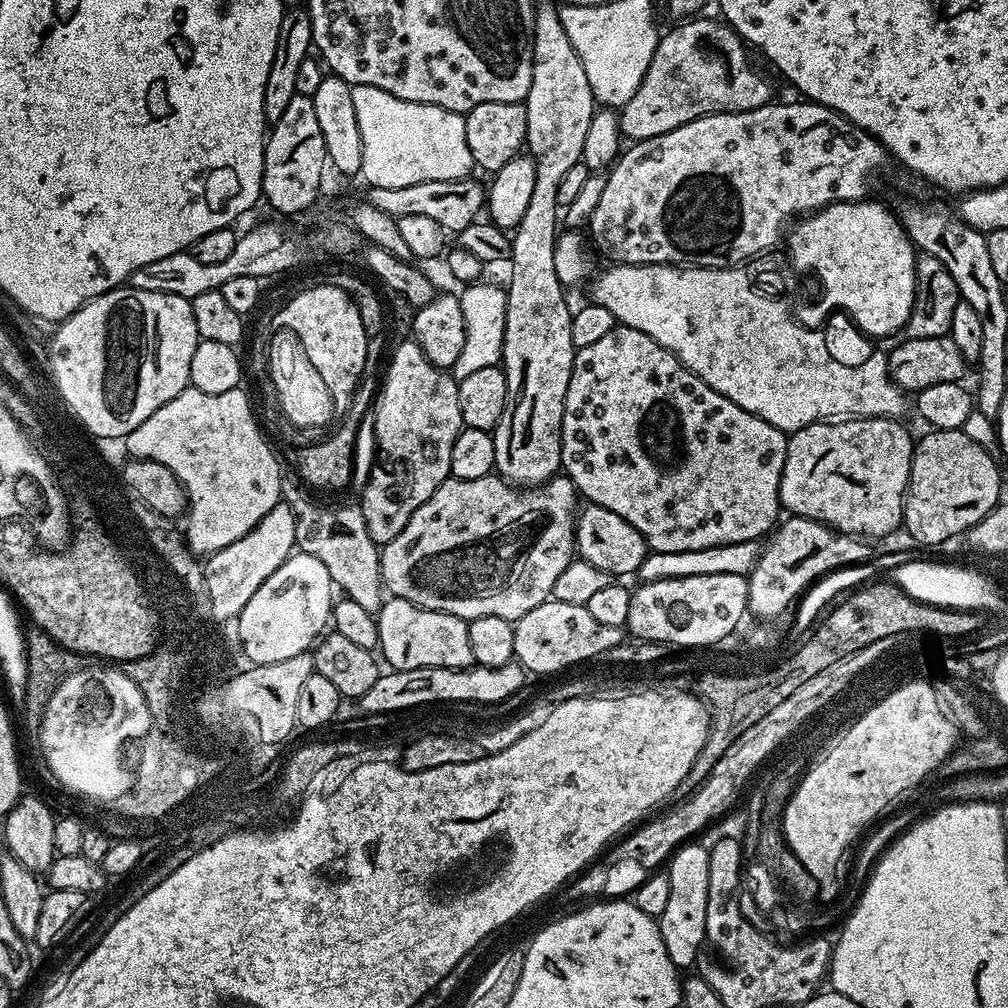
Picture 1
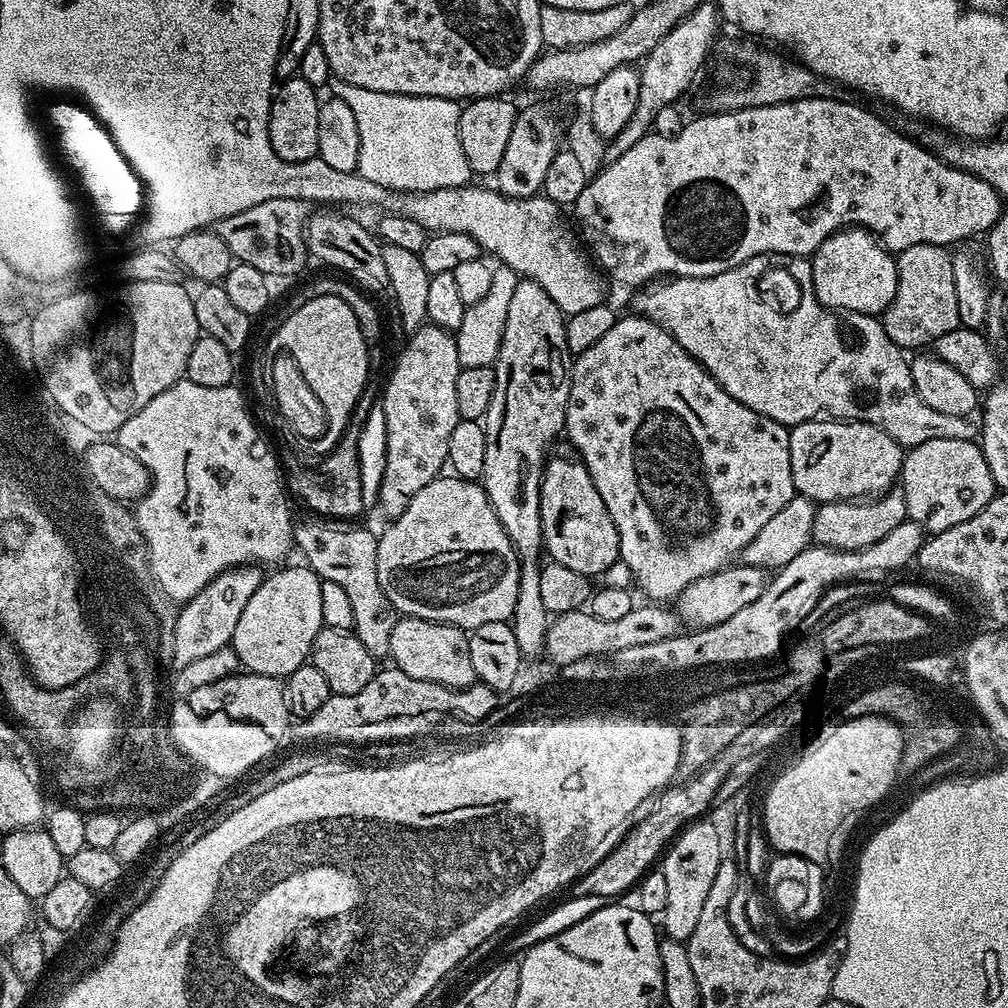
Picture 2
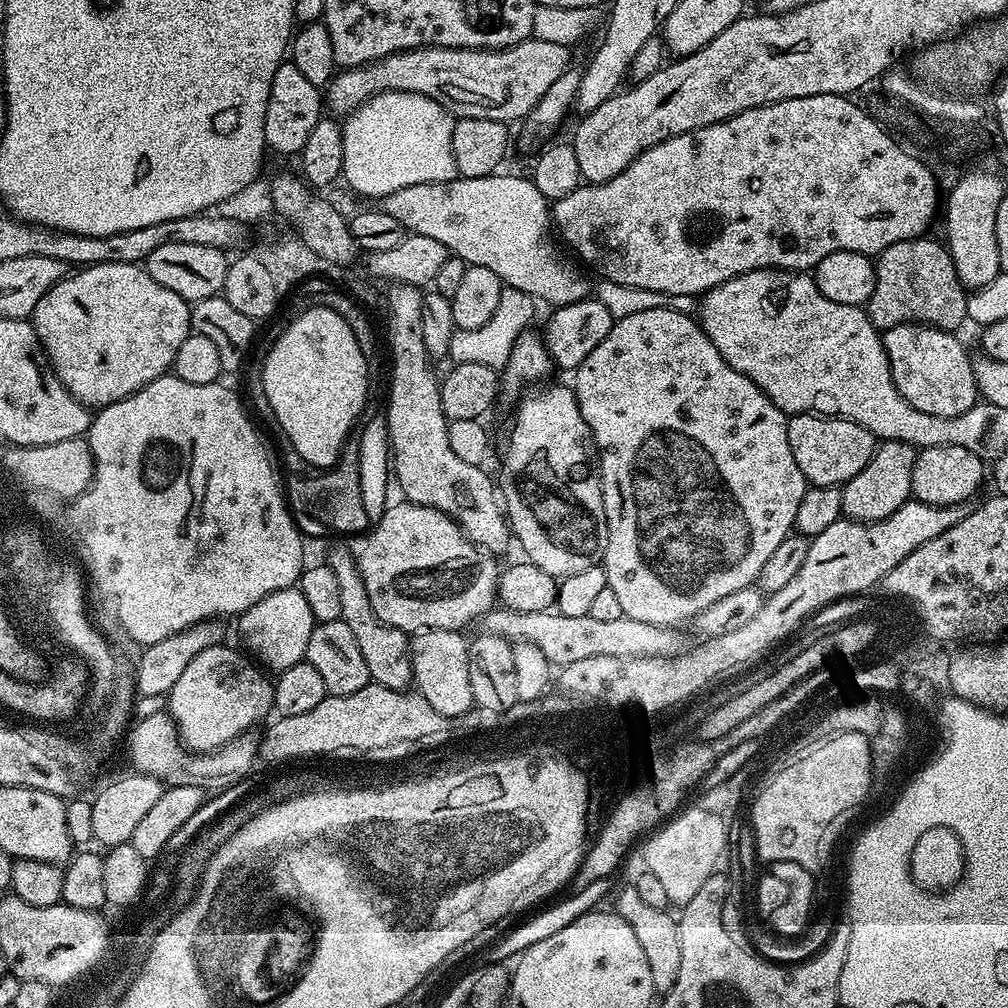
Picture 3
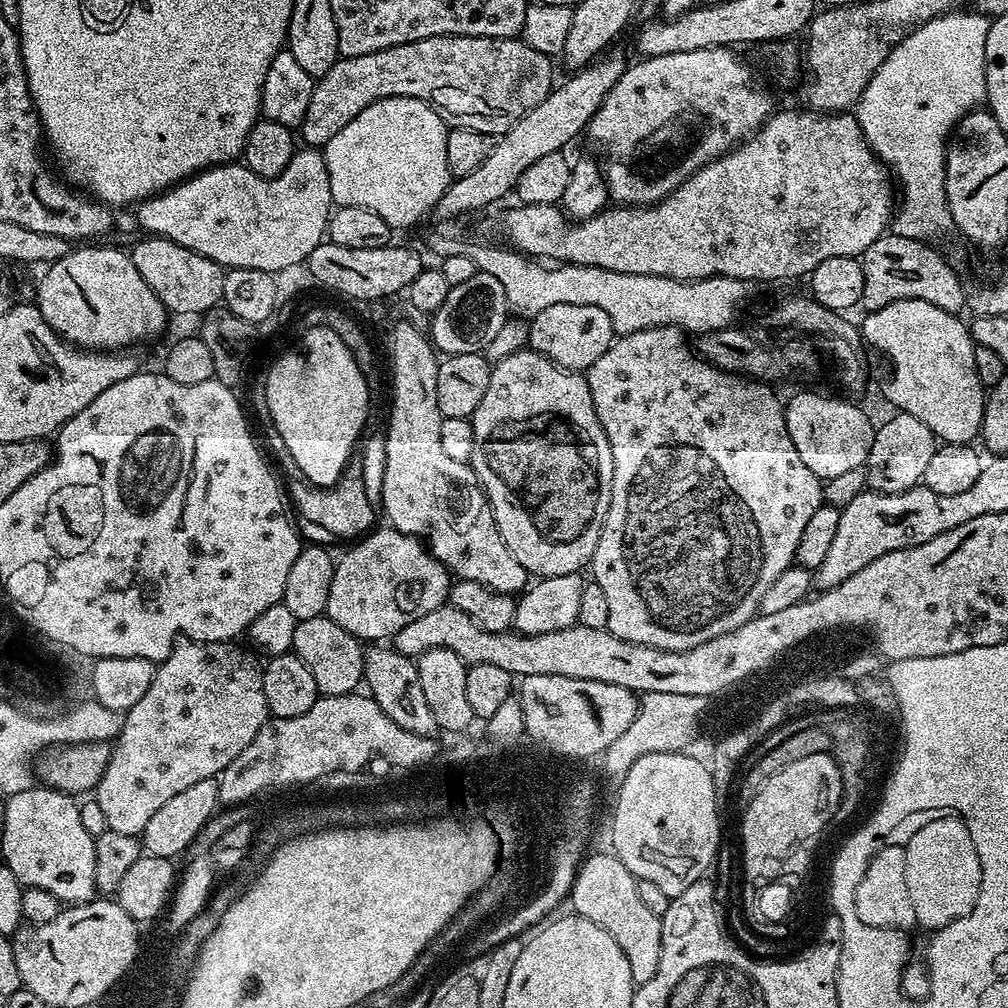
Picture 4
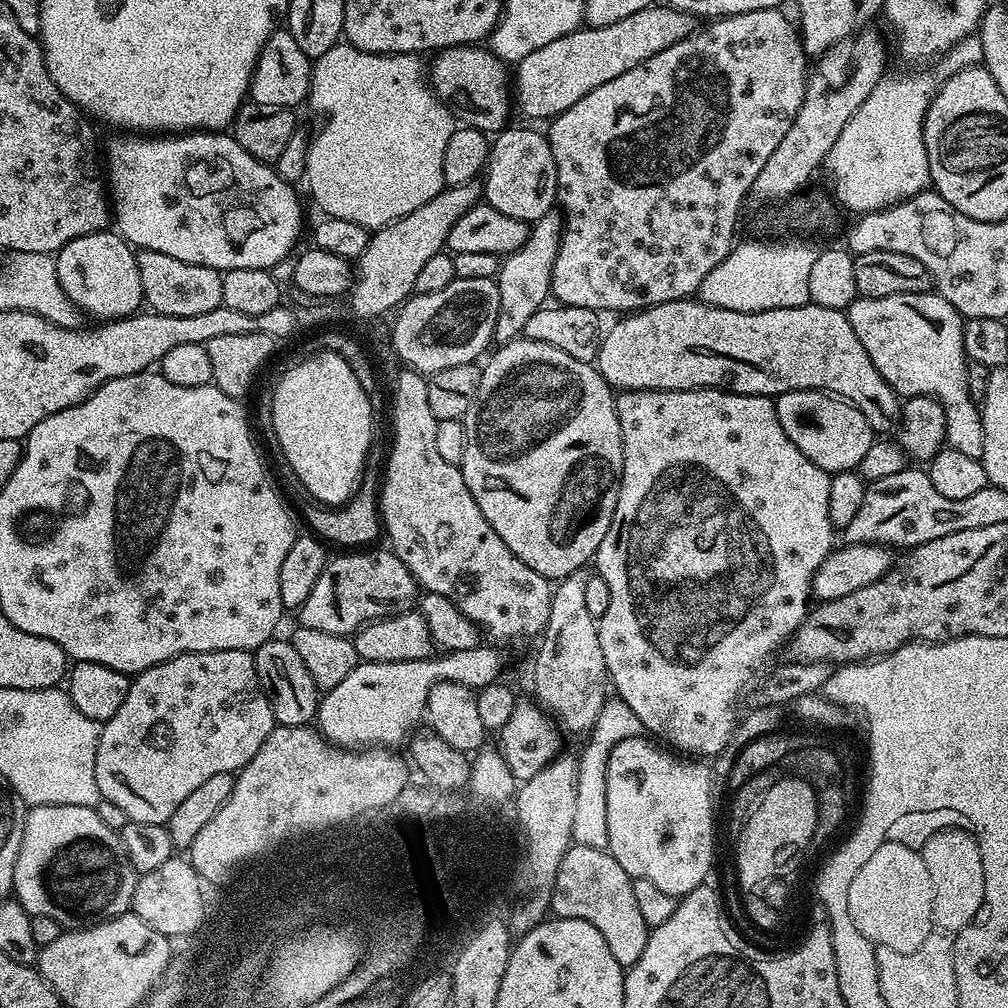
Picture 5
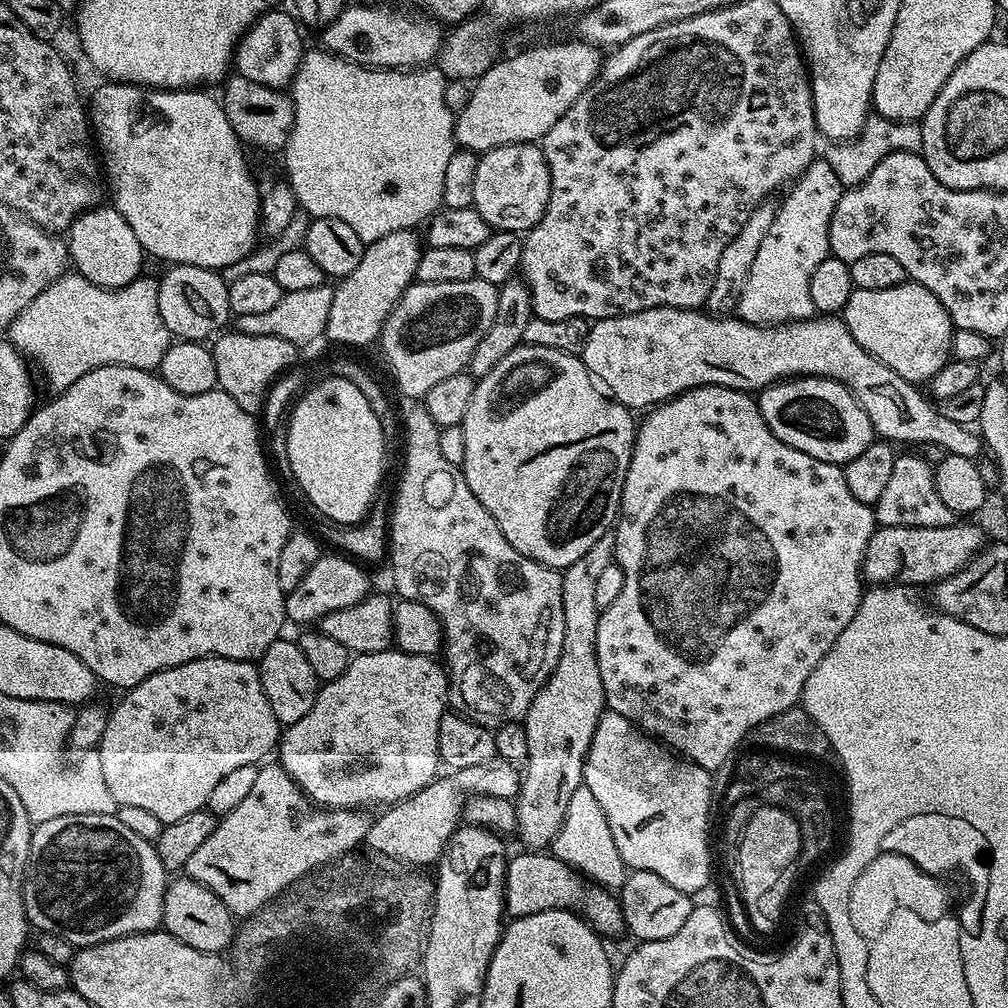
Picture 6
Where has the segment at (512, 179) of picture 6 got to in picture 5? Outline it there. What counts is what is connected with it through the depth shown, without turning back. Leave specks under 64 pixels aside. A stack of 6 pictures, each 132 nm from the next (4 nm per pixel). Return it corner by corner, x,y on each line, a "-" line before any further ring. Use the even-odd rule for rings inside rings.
505,127
491,141
488,167
482,173
482,200
510,218
534,222
557,203
554,154
543,131
512,127

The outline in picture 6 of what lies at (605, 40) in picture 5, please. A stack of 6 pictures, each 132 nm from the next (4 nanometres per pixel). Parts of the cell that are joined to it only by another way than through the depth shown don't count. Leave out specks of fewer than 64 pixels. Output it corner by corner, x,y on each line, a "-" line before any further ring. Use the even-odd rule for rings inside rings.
582,39
560,40
557,44
540,44
525,52
497,59
496,63
478,77
471,85
472,93
464,104
464,109
455,113
456,130
454,140
461,149
477,154
494,150
507,144
530,144
543,141
544,135
574,106
577,98
595,82
602,67
602,52
597,45
587,44

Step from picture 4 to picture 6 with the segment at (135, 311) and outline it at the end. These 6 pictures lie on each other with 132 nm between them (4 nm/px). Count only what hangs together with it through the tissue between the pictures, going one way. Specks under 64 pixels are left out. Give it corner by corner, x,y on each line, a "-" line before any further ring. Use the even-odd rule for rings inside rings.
104,207
90,208
76,217
66,236
68,255
71,267
90,282
103,288
121,288
141,276
146,253
120,211

